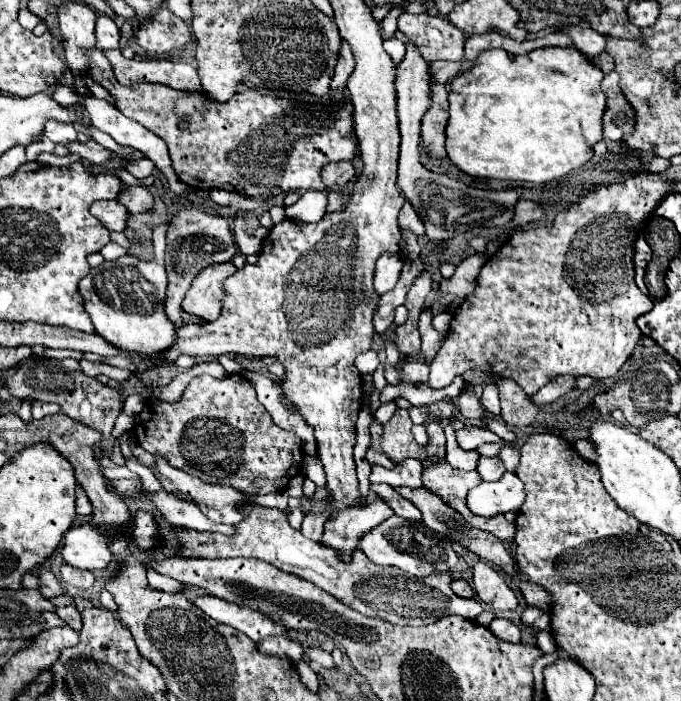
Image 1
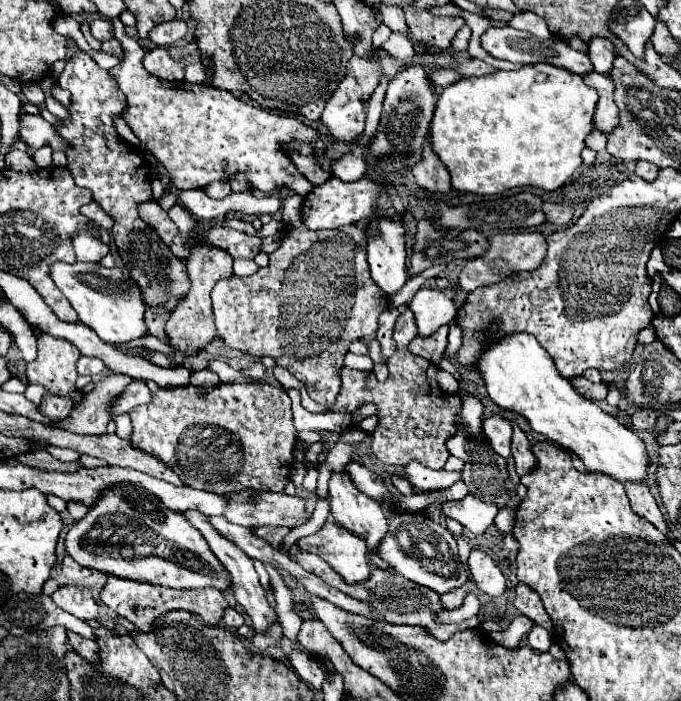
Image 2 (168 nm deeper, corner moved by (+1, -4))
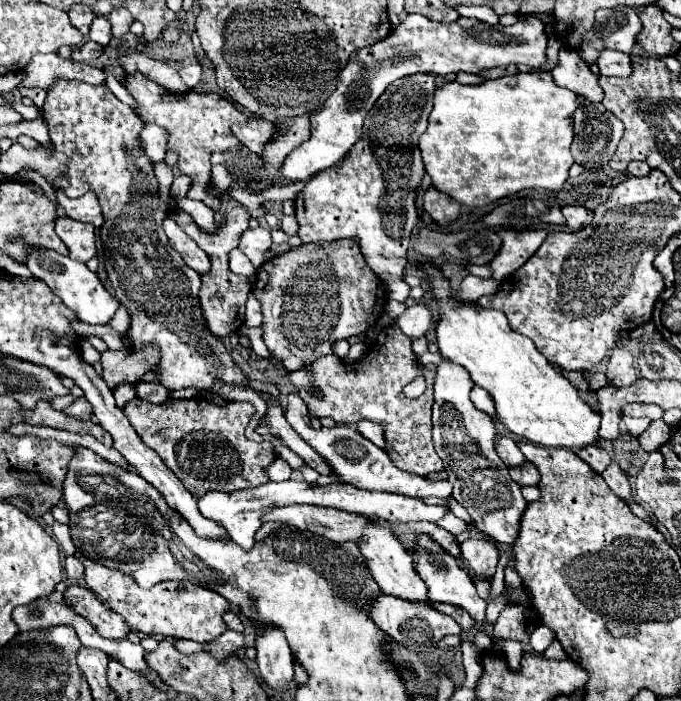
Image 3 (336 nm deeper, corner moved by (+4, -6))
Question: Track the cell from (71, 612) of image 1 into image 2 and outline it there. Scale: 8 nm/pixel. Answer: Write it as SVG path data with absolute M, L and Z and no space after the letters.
M68 631L68 639L70 639L72 647L76 649L76 653L82 659L86 659L88 663L100 663L100 659L98 659L98 643L96 641L84 639L84 637L80 637L80 635L72 633L72 631Z

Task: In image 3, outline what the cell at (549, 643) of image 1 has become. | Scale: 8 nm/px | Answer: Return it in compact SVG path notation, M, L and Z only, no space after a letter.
M539 625L533 633L531 633L531 639L529 639L529 647L535 651L535 653L543 653L549 643L553 641L555 633L551 633L551 629L547 629L545 625Z

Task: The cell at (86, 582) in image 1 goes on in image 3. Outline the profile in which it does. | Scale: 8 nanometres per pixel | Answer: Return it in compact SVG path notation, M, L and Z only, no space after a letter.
M65 557L65 573L69 579L81 579L83 577L83 565L75 557Z

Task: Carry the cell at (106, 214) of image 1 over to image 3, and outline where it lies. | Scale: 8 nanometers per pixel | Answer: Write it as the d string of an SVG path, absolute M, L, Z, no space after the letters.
M63 193L63 197L57 199L57 201L67 211L67 215L71 219L83 221L83 223L91 223L95 227L103 225L101 207L99 207L99 201L97 201L95 193L85 193L83 197L77 197L77 199L67 199L67 195Z

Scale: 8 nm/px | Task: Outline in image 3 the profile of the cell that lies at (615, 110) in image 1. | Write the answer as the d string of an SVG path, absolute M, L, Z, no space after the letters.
M561 47L559 51L559 65L551 71L555 83L559 87L567 87L575 93L587 95L591 103L603 101L603 89L597 83L597 75L583 63L579 53L569 47Z

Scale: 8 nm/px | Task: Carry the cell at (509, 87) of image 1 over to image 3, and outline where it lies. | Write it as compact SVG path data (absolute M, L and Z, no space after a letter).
M529 71L529 73L517 73L517 75L509 75L509 77L501 77L495 81L483 81L479 85L461 85L457 81L453 83L445 83L443 87L439 87L435 91L435 107L429 115L429 127L427 131L421 135L419 139L419 149L423 155L423 163L425 163L425 171L429 173L433 185L451 195L455 201L459 201L461 205L471 205L471 207L483 207L487 203L493 203L501 197L507 197L511 193L523 191L523 189L549 189L549 191L559 191L563 187L563 183L569 177L569 167L573 163L573 155L571 155L571 143L573 143L573 113L577 111L577 107L581 105L581 99L577 93L557 87L551 73L549 71Z

